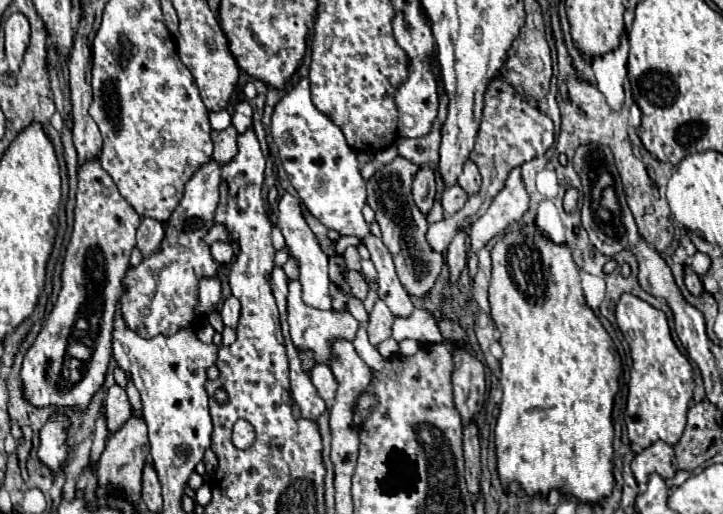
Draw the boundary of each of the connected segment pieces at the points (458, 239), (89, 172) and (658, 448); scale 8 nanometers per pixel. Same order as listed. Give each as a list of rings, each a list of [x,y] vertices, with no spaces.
[[[458,230],[454,240],[450,242],[446,250],[446,262],[450,266],[450,282],[456,282],[460,278],[460,272],[466,268],[466,230]]]
[[[88,160],[78,170],[78,192],[76,192],[76,212],[74,212],[74,232],[66,250],[64,270],[62,270],[62,290],[58,294],[56,306],[46,318],[36,342],[24,356],[22,382],[24,392],[28,392],[28,402],[34,406],[74,406],[84,410],[96,390],[104,384],[106,368],[112,356],[112,316],[118,296],[122,294],[122,280],[128,270],[130,254],[136,246],[136,230],[140,226],[140,216],[130,208],[124,196],[118,192],[110,174],[96,160]]]
[[[658,440],[652,446],[648,446],[646,450],[642,450],[640,454],[636,454],[630,466],[632,466],[632,474],[638,484],[646,484],[648,476],[654,472],[658,476],[662,476],[664,480],[672,478],[676,474],[674,450],[670,444]]]

